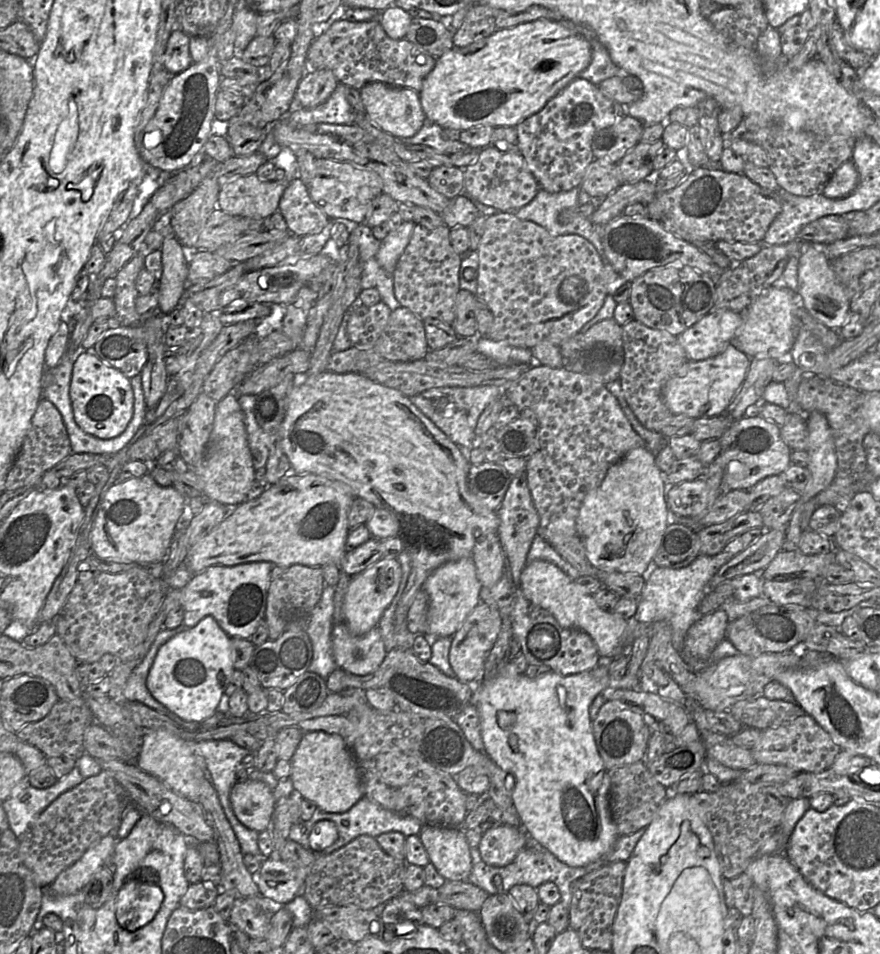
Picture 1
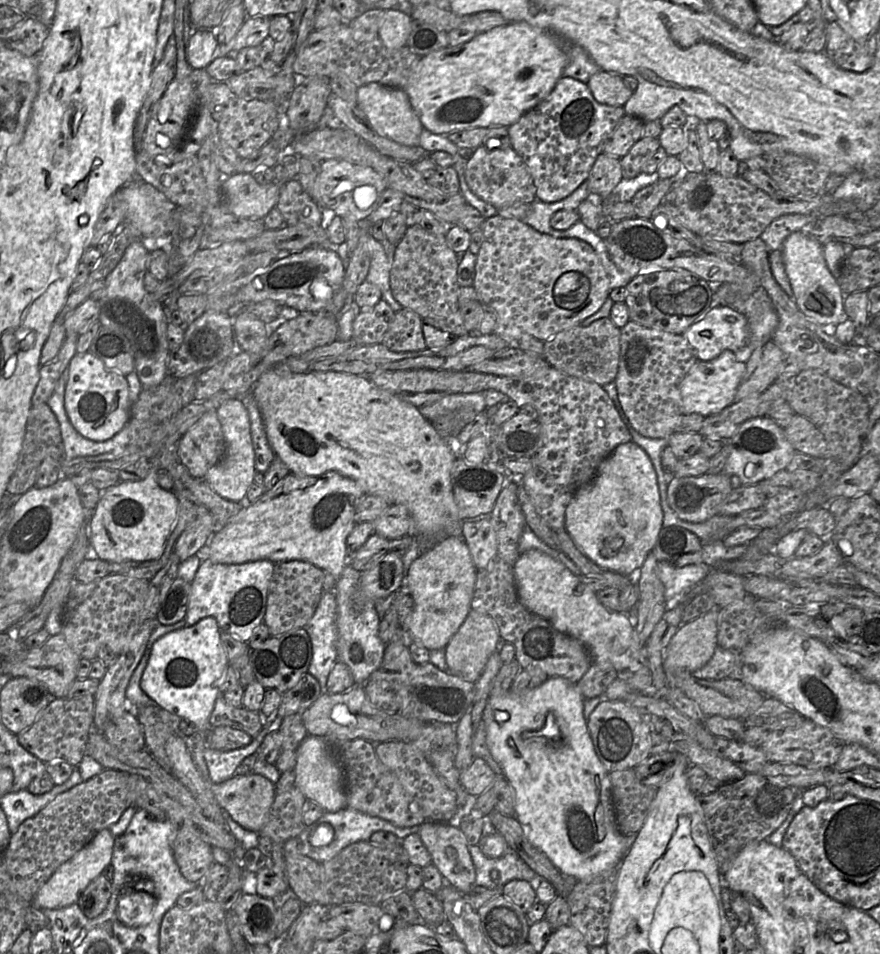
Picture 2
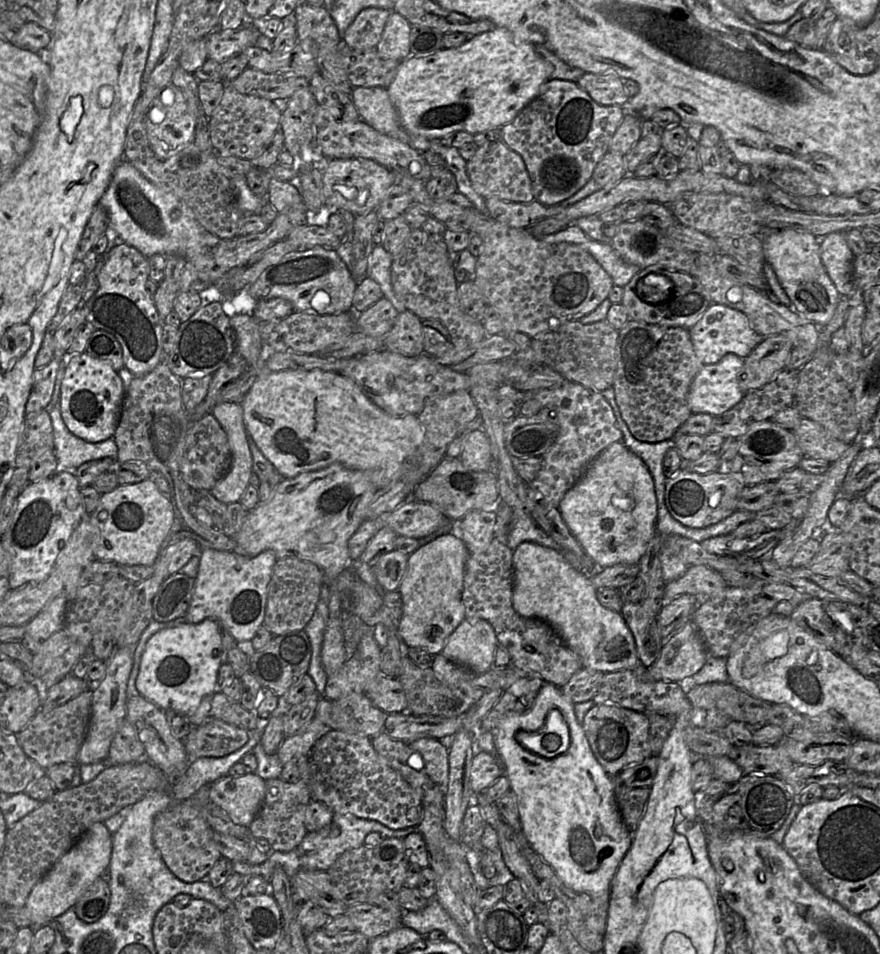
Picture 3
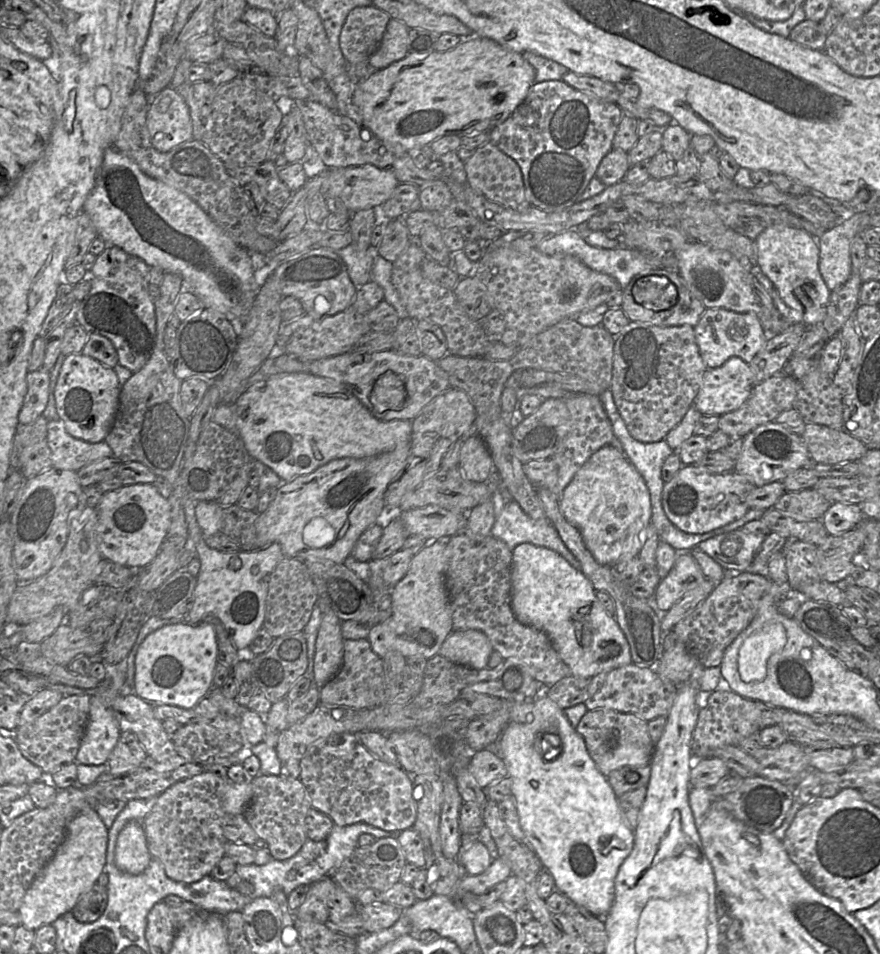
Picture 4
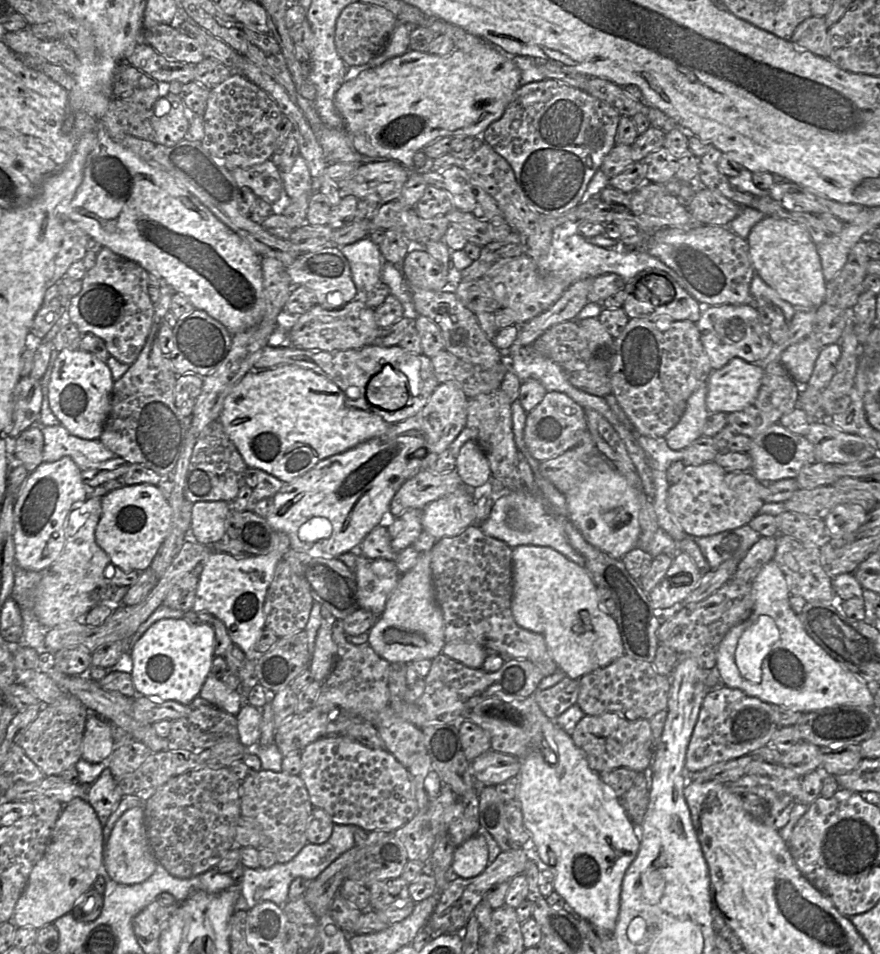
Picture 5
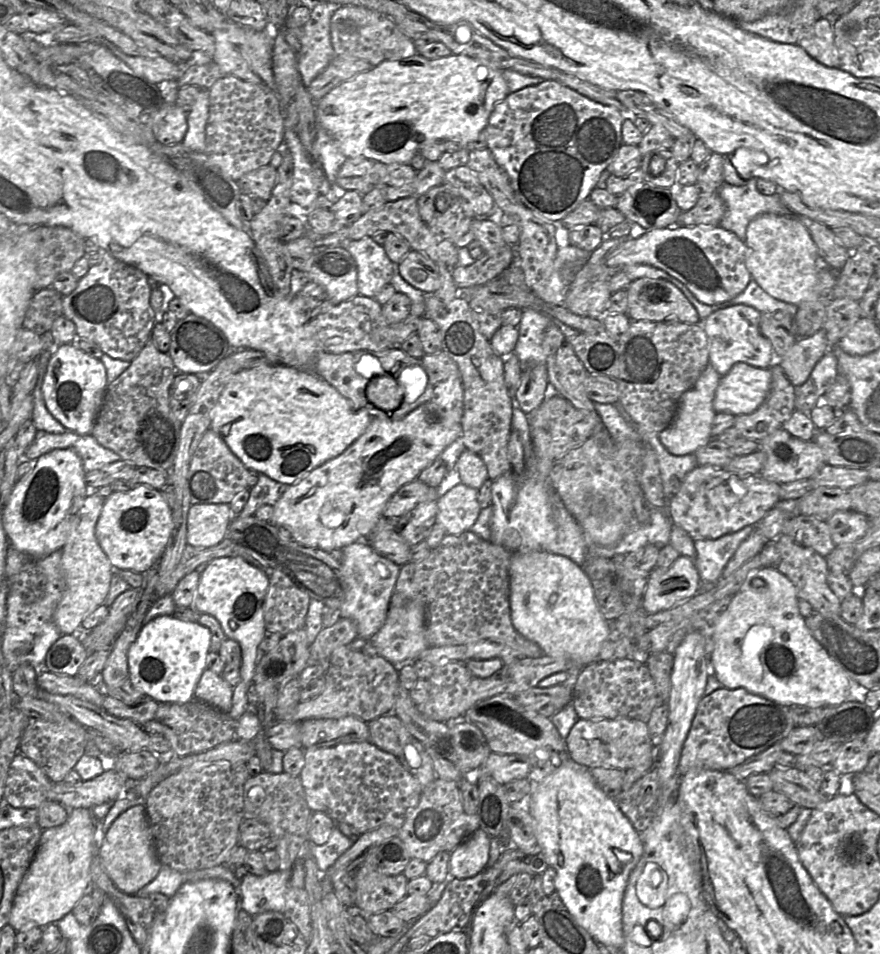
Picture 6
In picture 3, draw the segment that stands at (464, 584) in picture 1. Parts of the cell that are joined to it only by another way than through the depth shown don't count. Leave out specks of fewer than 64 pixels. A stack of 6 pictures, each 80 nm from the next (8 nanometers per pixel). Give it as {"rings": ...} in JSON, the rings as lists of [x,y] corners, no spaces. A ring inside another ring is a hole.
{"rings":[[[444,533],[409,555],[405,575],[397,590],[402,599],[398,632],[409,648],[424,649],[433,656],[442,654],[448,637],[465,619],[462,590],[469,554],[461,538]]]}

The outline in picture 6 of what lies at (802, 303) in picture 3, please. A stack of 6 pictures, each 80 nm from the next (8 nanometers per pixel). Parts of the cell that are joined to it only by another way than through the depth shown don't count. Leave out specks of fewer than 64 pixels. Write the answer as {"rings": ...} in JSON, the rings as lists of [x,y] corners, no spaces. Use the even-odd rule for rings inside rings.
{"rings":[[[763,214],[753,219],[746,231],[746,266],[758,285],[772,297],[799,306],[802,302],[822,300],[816,294],[820,268],[828,267],[818,255],[817,247],[806,227],[795,216]]]}

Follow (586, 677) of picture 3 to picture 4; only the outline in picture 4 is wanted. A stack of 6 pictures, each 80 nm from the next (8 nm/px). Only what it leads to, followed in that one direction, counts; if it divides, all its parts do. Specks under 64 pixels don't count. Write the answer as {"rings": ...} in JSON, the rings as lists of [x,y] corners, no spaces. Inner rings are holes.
{"rings":[[[574,675],[566,676],[550,686],[546,695],[562,709],[584,703],[590,679]]]}

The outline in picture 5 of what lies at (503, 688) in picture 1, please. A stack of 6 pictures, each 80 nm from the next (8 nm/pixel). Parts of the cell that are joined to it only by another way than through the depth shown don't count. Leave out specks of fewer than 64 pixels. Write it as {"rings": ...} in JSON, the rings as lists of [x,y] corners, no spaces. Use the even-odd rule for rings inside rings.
{"rings":[[[555,721],[552,739],[557,746],[557,762],[555,764],[548,763],[543,756],[543,751],[541,751],[539,748],[533,748],[521,758],[521,767],[516,775],[519,781],[517,799],[521,803],[525,828],[530,834],[530,845],[535,849],[542,862],[547,865],[547,869],[553,872],[555,892],[560,894],[565,899],[567,904],[580,918],[585,919],[592,924],[612,933],[619,913],[623,876],[629,865],[635,859],[639,850],[640,826],[633,825],[620,800],[605,786],[599,777],[599,773],[593,771],[589,767],[585,753],[574,744],[571,735],[567,734]]]}

